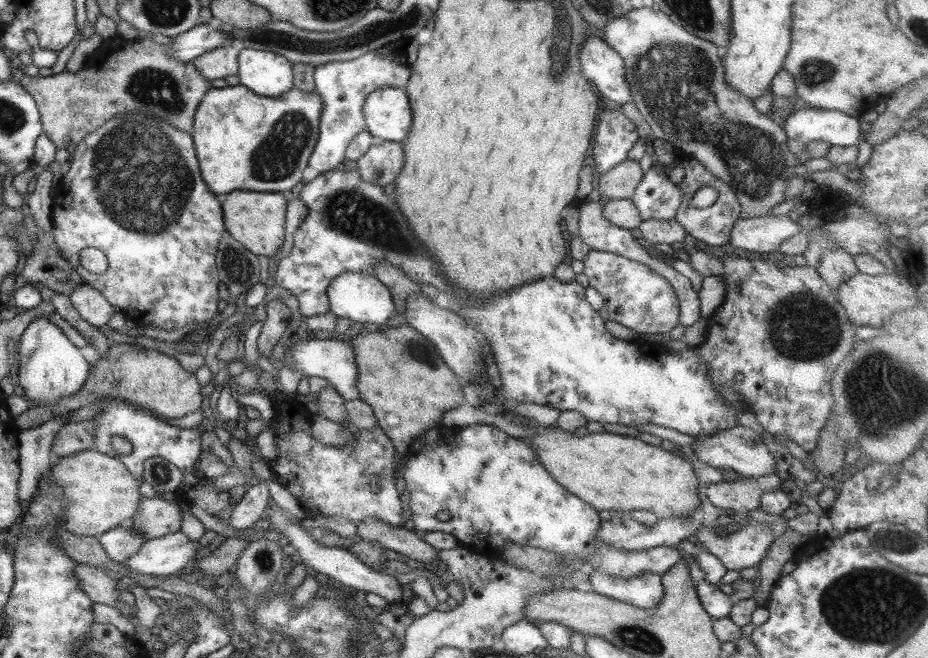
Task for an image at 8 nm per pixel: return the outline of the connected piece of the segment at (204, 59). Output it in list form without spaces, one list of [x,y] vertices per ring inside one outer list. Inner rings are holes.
[[[225,45],[201,54],[192,60],[191,64],[199,75],[209,82],[225,79],[237,75],[238,52],[233,45]]]

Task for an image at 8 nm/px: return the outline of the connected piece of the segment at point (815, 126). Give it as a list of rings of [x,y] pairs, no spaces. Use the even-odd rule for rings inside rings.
[[[803,108],[793,111],[781,124],[785,133],[787,148],[795,155],[800,164],[807,162],[810,156],[806,151],[806,144],[813,141],[823,141],[830,145],[840,147],[856,146],[859,138],[859,122],[857,118],[847,116],[835,110],[819,110],[815,108]]]

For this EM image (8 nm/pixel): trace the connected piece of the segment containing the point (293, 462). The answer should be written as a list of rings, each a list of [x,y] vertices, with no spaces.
[[[289,396],[282,400],[275,400],[274,415],[269,427],[275,442],[274,459],[268,460],[261,457],[255,442],[251,442],[254,461],[257,457],[266,461],[275,473],[277,483],[287,489],[300,506],[307,510],[308,520],[314,521],[315,517],[320,517],[320,520],[322,520],[322,518],[340,516],[356,525],[365,518],[377,518],[377,520],[393,527],[397,527],[399,523],[404,522],[401,519],[400,495],[397,494],[397,488],[395,488],[394,446],[379,426],[374,426],[369,430],[359,429],[360,433],[354,434],[354,438],[343,446],[323,446],[310,437],[308,431],[310,421],[311,414],[301,399]]]

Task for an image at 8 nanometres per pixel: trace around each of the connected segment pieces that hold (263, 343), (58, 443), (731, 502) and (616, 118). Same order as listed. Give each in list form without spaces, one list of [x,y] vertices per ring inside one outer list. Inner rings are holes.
[[[278,299],[269,300],[265,304],[266,320],[263,322],[256,340],[258,357],[269,357],[277,341],[283,341],[291,314],[286,304]]]
[[[91,419],[78,423],[66,422],[56,432],[49,452],[64,457],[82,450],[93,449],[95,444],[93,432],[94,422]]]
[[[773,471],[769,474],[753,477],[743,477],[736,481],[720,481],[704,485],[703,492],[709,502],[723,510],[733,510],[746,514],[750,510],[760,508],[762,494],[775,491],[786,486],[787,482],[782,475]]]
[[[620,110],[604,111],[599,116],[597,129],[592,136],[593,164],[596,175],[604,174],[626,160],[628,150],[639,135]]]

